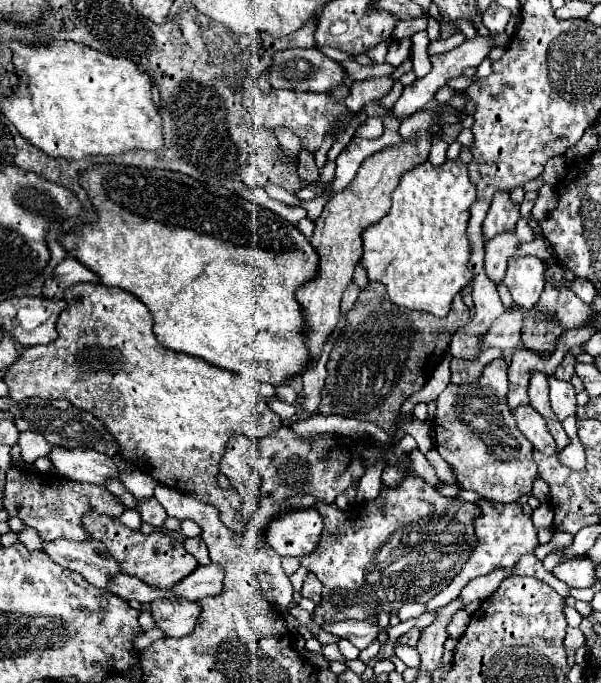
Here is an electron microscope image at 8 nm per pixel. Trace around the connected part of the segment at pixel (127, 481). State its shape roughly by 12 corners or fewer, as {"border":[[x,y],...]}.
{"border":[[138,469],[119,471],[120,481],[136,499],[154,495],[157,482]]}

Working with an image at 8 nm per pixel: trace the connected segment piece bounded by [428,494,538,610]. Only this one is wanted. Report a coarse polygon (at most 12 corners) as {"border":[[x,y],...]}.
{"border":[[530,494],[476,502],[476,546],[454,582],[428,600],[446,606],[468,580],[512,568],[538,546]]}

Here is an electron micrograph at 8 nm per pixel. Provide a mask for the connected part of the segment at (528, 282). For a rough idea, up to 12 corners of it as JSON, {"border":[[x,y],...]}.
{"border":[[512,256],[504,284],[532,310],[544,288],[536,256]]}

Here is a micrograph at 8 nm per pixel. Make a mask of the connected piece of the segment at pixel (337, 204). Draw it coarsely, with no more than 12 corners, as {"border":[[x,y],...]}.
{"border":[[440,110],[400,124],[400,144],[362,162],[324,206],[312,246],[320,274],[300,286],[310,362],[340,318],[360,234],[422,164]]}

